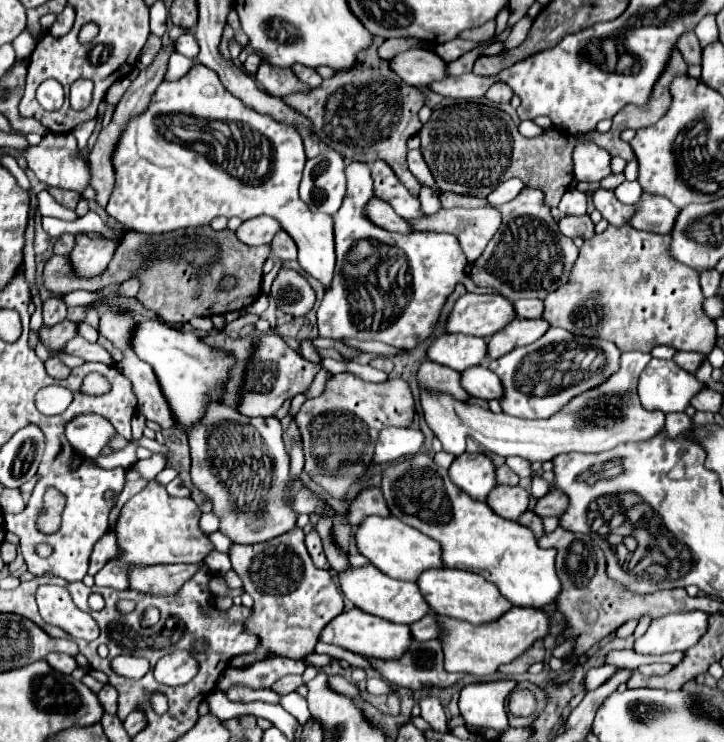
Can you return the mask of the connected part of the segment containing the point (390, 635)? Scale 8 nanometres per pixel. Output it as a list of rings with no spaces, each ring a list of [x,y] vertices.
[[[351,609],[339,613],[333,621],[327,623],[323,629],[321,637],[323,643],[337,645],[341,649],[347,649],[357,655],[367,655],[367,657],[381,657],[381,659],[391,659],[391,657],[401,657],[407,645],[411,645],[411,631],[407,625],[397,625],[387,619],[379,619],[375,615],[369,615],[361,609]]]

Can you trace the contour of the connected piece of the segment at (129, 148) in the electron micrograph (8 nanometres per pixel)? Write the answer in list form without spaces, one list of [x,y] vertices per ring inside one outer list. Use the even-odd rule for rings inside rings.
[[[197,65],[179,81],[163,81],[153,93],[149,107],[127,121],[113,153],[115,189],[107,213],[123,227],[143,233],[167,233],[183,227],[209,225],[215,217],[239,217],[247,221],[269,215],[277,219],[281,229],[297,243],[299,265],[329,287],[335,267],[333,217],[313,213],[301,201],[297,189],[305,161],[301,135],[291,125],[243,105],[243,101],[223,87],[215,71]],[[213,121],[247,127],[257,137],[257,147],[261,149],[263,145],[267,151],[263,165],[257,165],[261,155],[249,153],[255,163],[243,163],[237,175],[231,175],[207,155],[197,153],[193,143],[201,143],[203,137],[211,135],[207,127],[211,127]]]

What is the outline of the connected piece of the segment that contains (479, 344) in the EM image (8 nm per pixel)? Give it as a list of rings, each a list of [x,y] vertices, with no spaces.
[[[443,333],[427,347],[427,359],[455,371],[465,371],[467,367],[487,361],[487,343],[481,337]]]

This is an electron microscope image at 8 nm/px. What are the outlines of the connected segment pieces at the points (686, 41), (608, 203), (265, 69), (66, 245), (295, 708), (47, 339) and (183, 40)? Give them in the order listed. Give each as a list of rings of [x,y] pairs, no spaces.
[[[685,33],[683,37],[679,37],[677,47],[687,63],[701,63],[701,45],[695,33]]]
[[[599,187],[593,193],[593,205],[595,209],[603,215],[603,219],[607,219],[611,225],[625,225],[627,219],[633,215],[635,207],[631,205],[623,205],[613,191],[607,191],[603,187]]]
[[[265,59],[261,61],[259,71],[257,71],[257,83],[275,97],[285,97],[285,95],[297,93],[297,91],[309,91],[307,85],[303,85],[293,75],[291,69],[279,69]]]
[[[63,235],[63,237],[59,237],[59,241],[55,243],[55,253],[57,253],[57,255],[69,255],[71,249],[73,249],[73,245],[75,245],[75,237],[73,237],[73,235]]]
[[[297,693],[283,695],[283,697],[279,699],[279,705],[281,705],[281,707],[285,707],[293,717],[297,717],[297,721],[299,721],[301,725],[305,725],[305,723],[311,719],[305,697],[301,697],[301,695],[297,695]]]
[[[61,321],[53,327],[41,325],[39,329],[39,341],[47,347],[47,351],[55,351],[55,349],[63,349],[63,345],[75,337],[75,323],[71,321]]]
[[[193,33],[181,35],[181,37],[177,39],[177,43],[175,43],[175,49],[177,49],[177,53],[181,53],[181,55],[185,55],[185,57],[197,57],[197,55],[199,55],[199,45],[195,45]]]

